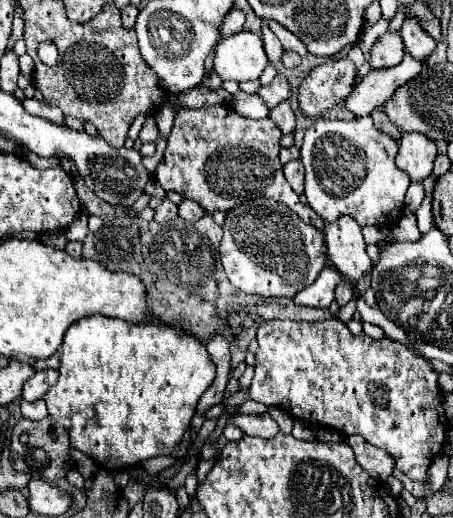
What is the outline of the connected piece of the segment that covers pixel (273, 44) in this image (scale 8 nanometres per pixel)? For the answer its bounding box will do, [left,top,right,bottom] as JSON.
[261,21,283,63]

